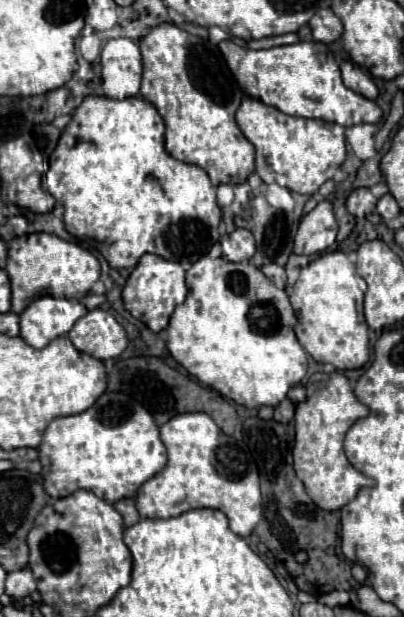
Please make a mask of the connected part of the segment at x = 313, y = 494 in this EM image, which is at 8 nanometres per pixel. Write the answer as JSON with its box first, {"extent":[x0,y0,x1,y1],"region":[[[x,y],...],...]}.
{"extent":[294,372,370,510],"region":[[[343,372],[312,374],[306,384],[306,402],[296,406],[296,444],[294,444],[294,470],[302,480],[308,496],[322,510],[340,510],[354,500],[362,488],[370,486],[370,480],[362,476],[344,454],[344,436],[350,426],[364,418],[370,410],[354,396],[351,384]]]}

